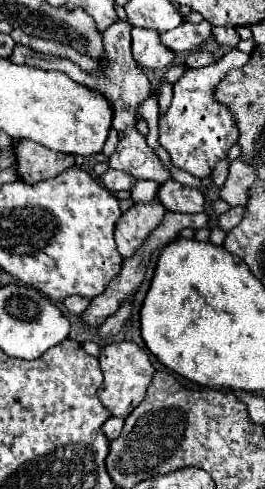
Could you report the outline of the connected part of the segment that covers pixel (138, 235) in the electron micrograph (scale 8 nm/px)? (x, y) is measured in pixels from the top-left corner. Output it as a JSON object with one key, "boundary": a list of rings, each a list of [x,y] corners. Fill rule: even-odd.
{"boundary":[[[153,200],[149,204],[133,204],[115,226],[115,242],[123,260],[133,256],[133,252],[145,242],[149,232],[163,220],[165,208],[161,202]]]}

